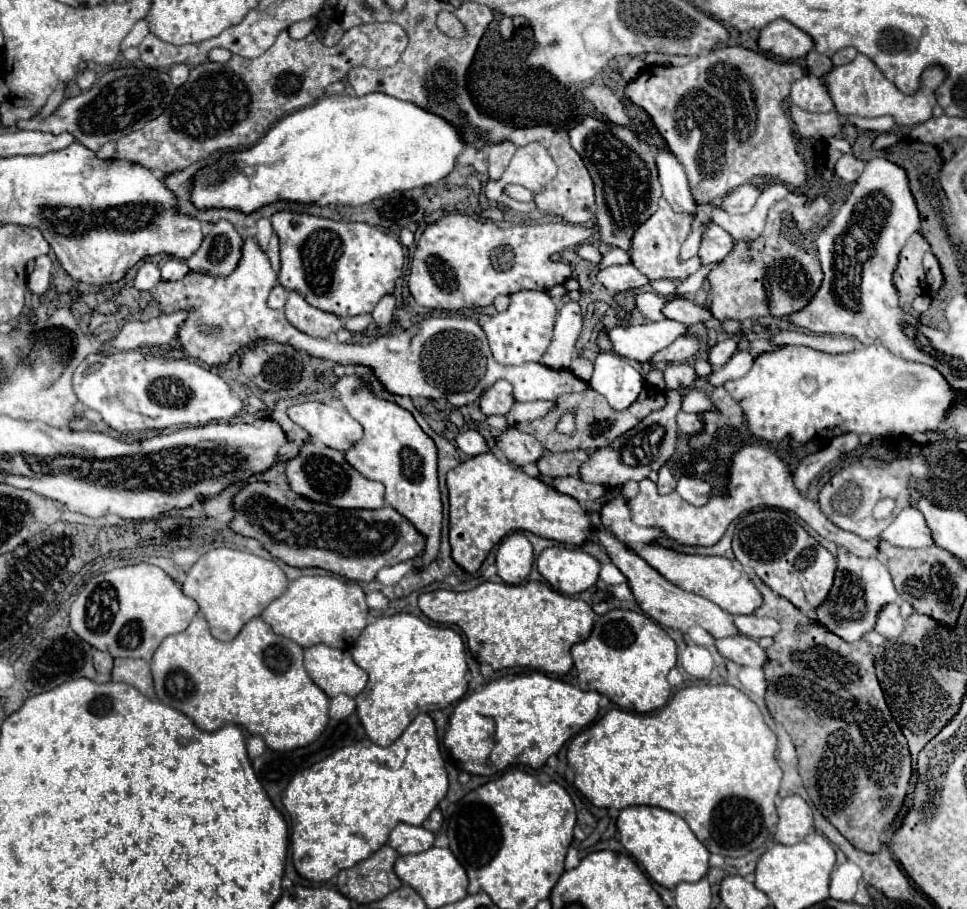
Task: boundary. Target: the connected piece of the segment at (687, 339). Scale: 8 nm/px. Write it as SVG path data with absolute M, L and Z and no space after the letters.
M680 335L672 345L664 347L660 353L656 353L652 357L652 361L648 361L650 365L658 365L658 363L668 363L668 365L674 365L674 363L684 363L688 361L690 357L694 357L700 349L700 337L698 335Z

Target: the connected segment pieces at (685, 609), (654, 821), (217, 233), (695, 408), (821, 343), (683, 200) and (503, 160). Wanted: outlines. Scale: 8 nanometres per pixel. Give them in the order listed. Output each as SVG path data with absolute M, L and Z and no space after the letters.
M604 527L596 529L596 535L600 539L600 543L606 547L606 551L610 553L610 559L612 563L626 575L628 579L628 585L638 601L638 605L642 607L642 611L652 617L656 623L660 623L662 627L670 627L670 629L676 629L676 631L688 631L688 627L692 625L698 625L702 629L706 629L708 633L712 633L714 637L730 637L730 635L738 635L738 629L734 627L732 623L732 615L722 611L718 605L714 605L712 601L700 597L700 595L694 595L694 593L688 593L684 589L680 589L678 585L670 583L668 579L664 579L658 571L654 571L646 561L642 561L626 543L618 541L612 533L608 533Z
M638 805L622 809L616 825L624 849L646 869L650 879L654 879L658 885L674 889L678 883L694 883L708 875L710 851L696 839L682 817L660 807Z
M228 221L212 225L200 249L186 261L190 271L208 275L228 275L240 263L240 249L244 245L238 229Z
M692 389L692 391L688 391L688 393L682 395L682 411L684 413L696 413L696 415L700 415L700 413L710 411L710 409L712 409L712 403L710 403L710 399L708 399L706 393L702 393L698 389Z
M782 331L772 337L774 343L784 345L804 345L822 353L850 353L858 347L856 339L852 337L834 337L834 335L810 335L810 333L794 333L794 331Z
M658 151L656 155L658 175L664 199L676 209L676 213L692 213L698 215L698 205L694 203L694 197L688 187L688 179L684 173L684 167L670 151Z
M500 143L500 145L490 145L485 148L488 159L490 159L490 169L488 169L488 177L492 181L498 181L504 173L504 169L508 167L516 147L512 143Z

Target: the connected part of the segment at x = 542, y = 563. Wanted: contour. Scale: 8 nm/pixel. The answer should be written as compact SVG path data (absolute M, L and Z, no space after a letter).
M556 545L544 549L536 559L540 575L552 585L552 589L574 595L590 589L596 579L600 565L594 557L578 547Z

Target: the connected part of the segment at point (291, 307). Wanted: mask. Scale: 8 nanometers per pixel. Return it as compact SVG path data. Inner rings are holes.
M290 291L288 301L286 301L286 319L290 321L292 327L298 331L316 337L316 339L326 339L330 333L336 333L342 327L342 319L330 313L324 313L304 301L302 295Z

